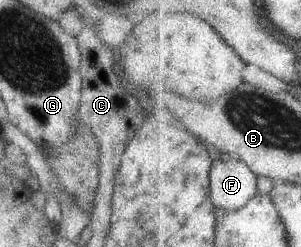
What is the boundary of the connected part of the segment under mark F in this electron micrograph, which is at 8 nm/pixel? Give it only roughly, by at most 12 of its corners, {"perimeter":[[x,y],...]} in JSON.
{"perimeter":[[219,157],[210,177],[217,210],[239,210],[259,192],[257,174]]}

